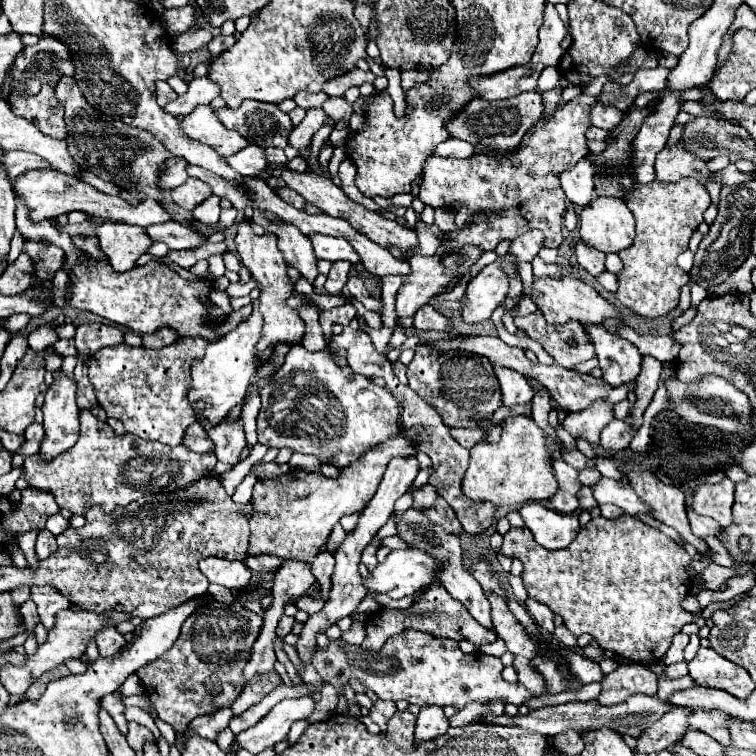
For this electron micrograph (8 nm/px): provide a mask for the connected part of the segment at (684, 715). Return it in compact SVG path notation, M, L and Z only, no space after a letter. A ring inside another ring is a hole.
M674 707L660 719L656 719L652 727L648 727L648 731L638 737L636 751L652 753L668 749L670 745L680 741L680 735L684 735L684 731L688 729L688 707Z

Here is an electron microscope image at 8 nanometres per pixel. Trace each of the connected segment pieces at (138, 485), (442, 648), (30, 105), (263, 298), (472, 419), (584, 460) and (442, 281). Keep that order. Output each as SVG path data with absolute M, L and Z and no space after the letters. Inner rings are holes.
M90 409L80 411L80 437L74 447L44 463L38 455L24 459L24 477L30 487L48 491L56 503L74 513L82 515L90 505L102 505L110 513L116 505L128 505L144 493L174 491L206 475L206 469L214 467L214 455L198 455L188 451L184 445L164 445L160 441L144 441L136 435L114 435L114 431L96 419Z
M404 631L390 637L378 653L364 651L360 645L350 645L342 639L336 639L330 641L328 649L316 647L312 659L340 661L340 709L344 711L348 705L342 689L350 683L350 679L358 679L380 699L404 699L418 707L452 705L456 709L462 709L470 701L490 703L494 699L502 699L504 703L514 703L520 707L526 699L532 699L532 695L528 695L520 683L508 683L502 679L502 661L498 657L490 657L480 651L462 653L456 641L438 639L420 631Z
M42 85L40 93L32 97L20 97L18 93L12 93L10 107L16 115L32 121L44 135L52 135L59 140L66 138L62 119L64 109L54 97L54 89L50 85Z
M244 219L236 227L234 243L236 243L236 249L238 249L238 255L240 255L242 263L248 267L252 277L262 285L262 291L260 291L260 313L264 315L264 329L262 329L262 339L258 343L258 347L264 351L268 345L276 345L280 341L284 341L288 345L298 343L302 339L302 335L304 335L304 321L298 317L296 309L286 305L286 299L294 293L294 287L288 281L286 263L282 259L282 253L276 247L276 235L272 235L272 233L256 235L252 221Z
M418 345L416 355L408 365L408 385L438 411L448 427L482 429L482 423L502 407L502 391L500 383L496 383L492 363L486 357L472 353L428 355L426 345Z
M572 449L572 451L564 451L562 453L562 459L566 461L566 463L572 463L576 469L586 469L588 467L588 461L594 461L594 463L598 463L598 457L594 457L594 459L588 459L582 451L578 451L578 449Z
M436 253L432 257L416 255L408 259L408 263L412 271L404 277L396 295L396 315L400 319L414 317L416 309L426 305L432 295L440 293L442 287L452 287L456 283L456 275L440 265Z

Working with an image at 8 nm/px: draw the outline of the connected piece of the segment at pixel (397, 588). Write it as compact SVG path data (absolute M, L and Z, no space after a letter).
M408 547L404 551L390 551L386 561L378 563L378 567L368 575L368 579L364 579L364 585L368 591L380 591L390 595L392 599L400 599L406 595L412 597L420 597L434 581L436 575L448 567L448 559L440 559L424 549L416 549L416 547Z

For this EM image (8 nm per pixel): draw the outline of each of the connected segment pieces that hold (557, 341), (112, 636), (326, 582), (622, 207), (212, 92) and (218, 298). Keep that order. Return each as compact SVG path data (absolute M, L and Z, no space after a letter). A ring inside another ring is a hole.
M540 309L532 315L516 317L514 323L518 329L524 329L528 337L538 341L564 369L574 369L578 363L596 357L588 331L584 331L584 325L580 323L568 321L564 325L550 325ZM568 339L576 339L576 347L572 347Z
M116 627L102 629L100 633L96 633L94 641L96 641L96 645L98 645L100 657L112 657L112 655L116 655L116 651L122 651L122 647L126 645L124 635L118 633Z
M327 551L327 554L319 553L316 555L311 564L311 571L320 583L320 588L323 592L324 600L328 600L328 591L331 585L331 575L333 573L335 559L333 554Z
M598 197L580 211L580 237L602 253L618 253L634 241L634 215L622 199Z
M194 77L188 83L188 91L180 95L176 101L168 103L164 111L172 115L188 115L196 105L210 105L210 101L218 95L220 95L220 87L216 87L216 83L212 83L206 77Z
M214 289L214 291L210 293L210 300L217 307L221 308L227 315L229 315L232 311L230 297L225 291L219 291Z

